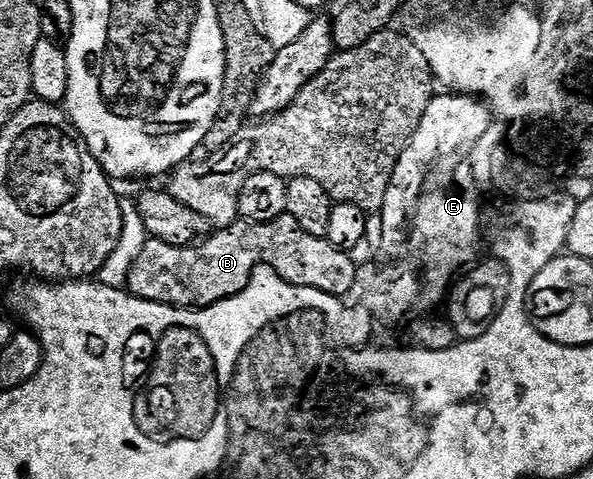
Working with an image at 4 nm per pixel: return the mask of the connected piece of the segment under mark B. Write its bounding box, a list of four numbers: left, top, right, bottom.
[126,214,358,310]

